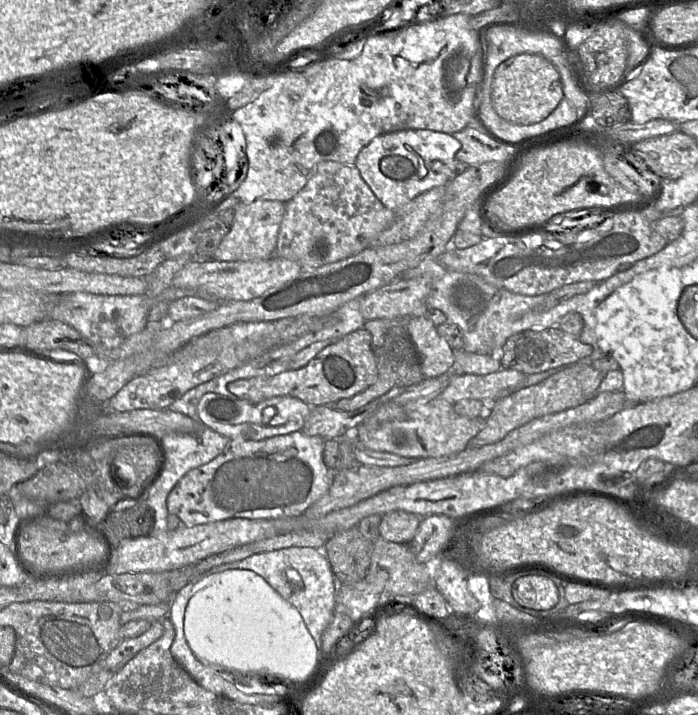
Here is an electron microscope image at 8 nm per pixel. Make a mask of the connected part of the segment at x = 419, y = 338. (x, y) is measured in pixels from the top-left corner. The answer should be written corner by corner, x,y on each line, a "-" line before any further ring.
425,316
407,318
408,330
421,360
425,377
441,376
454,368
454,350

